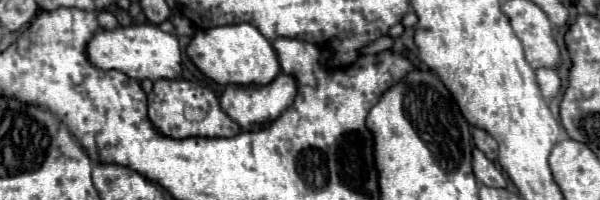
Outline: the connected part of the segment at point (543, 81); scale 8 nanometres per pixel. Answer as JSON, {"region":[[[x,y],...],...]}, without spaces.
{"region":[[[538,68],[536,80],[538,80],[538,86],[546,98],[552,98],[560,90],[560,78],[552,68]]]}

